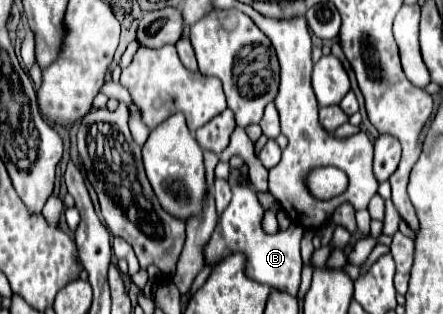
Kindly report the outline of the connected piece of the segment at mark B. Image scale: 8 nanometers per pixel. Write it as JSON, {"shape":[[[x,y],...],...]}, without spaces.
{"shape":[[[235,183],[233,185],[233,199],[229,207],[223,211],[217,229],[211,237],[211,241],[205,245],[205,257],[207,263],[217,263],[229,253],[245,253],[247,255],[247,275],[259,283],[265,283],[277,291],[289,293],[291,297],[297,297],[299,283],[301,283],[301,255],[299,255],[299,241],[303,237],[303,227],[291,225],[285,231],[279,231],[275,235],[267,235],[261,229],[263,219],[263,207],[255,195],[245,185]]]}

